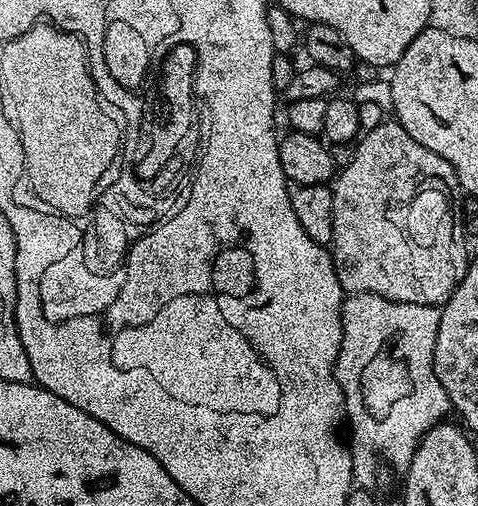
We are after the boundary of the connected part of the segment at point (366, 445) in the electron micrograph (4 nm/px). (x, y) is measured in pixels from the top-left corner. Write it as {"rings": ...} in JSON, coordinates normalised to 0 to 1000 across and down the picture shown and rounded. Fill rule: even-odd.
{"rings":[[[745,577],[715,595],[715,682],[699,719],[699,745],[715,765],[728,832],[728,883],[736,905],[741,957],[780,966],[791,949],[791,901],[801,901],[833,937],[847,935],[870,897],[883,862],[944,820],[941,789],[908,737],[912,660],[921,615],[906,601],[831,601],[787,581]]]}

